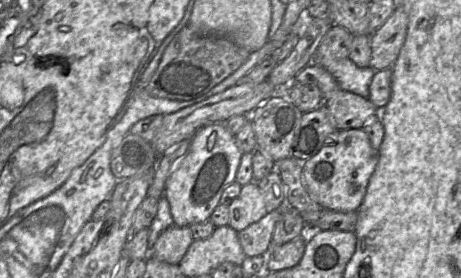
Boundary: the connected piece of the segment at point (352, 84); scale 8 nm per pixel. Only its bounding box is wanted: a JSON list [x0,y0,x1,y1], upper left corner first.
[325,58,376,97]

